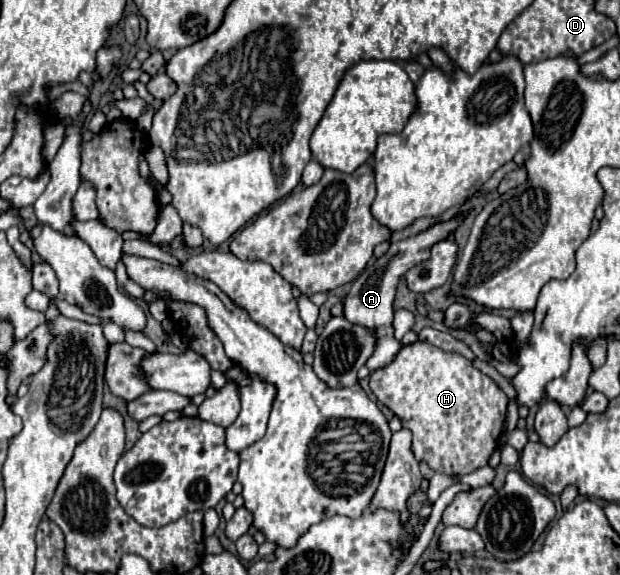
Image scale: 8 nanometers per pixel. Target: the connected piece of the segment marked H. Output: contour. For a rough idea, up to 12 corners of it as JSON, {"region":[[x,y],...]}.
{"region":[[424,341],[370,373],[438,473],[488,465],[506,393]]}

